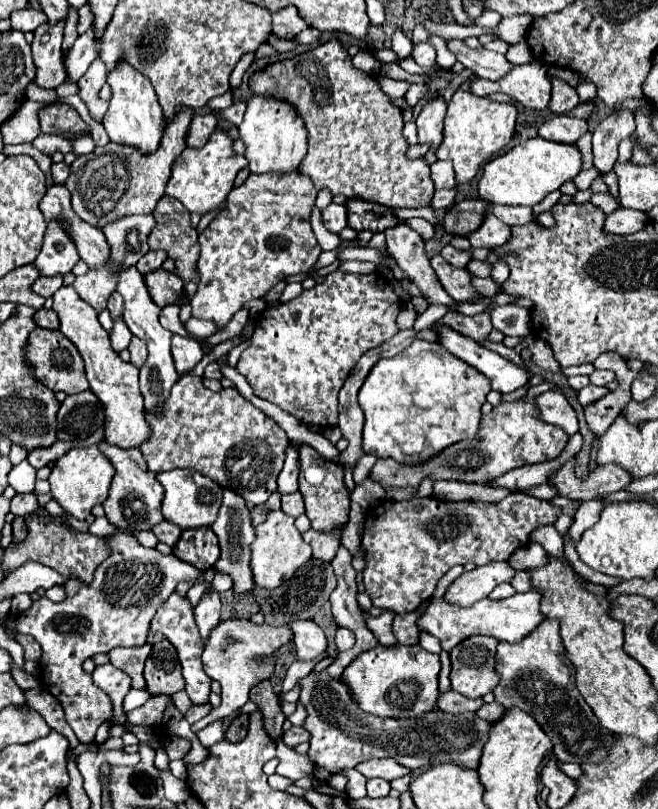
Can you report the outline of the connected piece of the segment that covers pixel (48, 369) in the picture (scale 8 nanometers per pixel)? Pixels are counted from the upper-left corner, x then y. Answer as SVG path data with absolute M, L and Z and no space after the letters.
M37 327L35 333L29 335L29 347L27 347L25 357L35 367L37 379L43 381L43 385L47 385L49 389L65 391L67 395L81 393L81 391L89 389L89 381L85 377L85 369L83 369L83 359L79 355L77 347L61 331Z

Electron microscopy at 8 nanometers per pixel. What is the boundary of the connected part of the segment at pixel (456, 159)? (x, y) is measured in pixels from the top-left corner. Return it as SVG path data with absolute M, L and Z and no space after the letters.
M457 89L447 109L443 143L437 149L437 159L449 159L453 163L457 183L467 183L475 179L479 167L511 141L515 133L515 119L517 109L513 103L495 103L469 91Z

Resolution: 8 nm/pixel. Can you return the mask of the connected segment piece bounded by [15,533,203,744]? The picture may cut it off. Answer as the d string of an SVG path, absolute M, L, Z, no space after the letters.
M129 533L105 537L105 545L109 547L109 557L95 569L89 585L83 585L77 577L69 577L65 583L67 597L61 603L41 597L15 617L15 629L39 641L43 649L43 685L59 699L67 723L83 744L94 741L97 727L105 719L111 719L111 701L93 683L91 675L83 671L83 661L95 653L109 653L117 645L143 645L149 635L151 617L155 617L159 605L175 593L177 583L189 581L195 585L203 581L203 571L187 565L175 555L163 555L157 549L143 547Z

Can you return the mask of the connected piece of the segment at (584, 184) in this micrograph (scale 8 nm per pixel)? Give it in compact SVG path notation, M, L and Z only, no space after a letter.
M591 167L591 169L587 169L587 171L583 171L583 173L579 173L575 177L575 185L577 185L579 191L581 189L589 189L591 183L593 183L593 179L597 179L597 177L599 177L599 171L595 167Z

